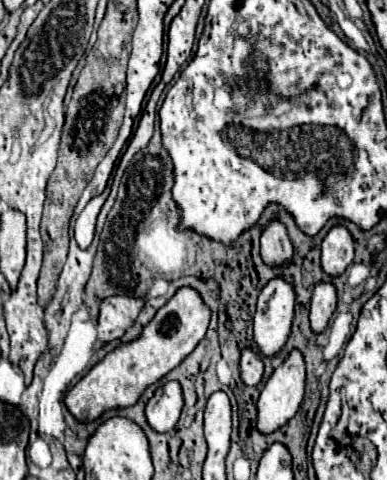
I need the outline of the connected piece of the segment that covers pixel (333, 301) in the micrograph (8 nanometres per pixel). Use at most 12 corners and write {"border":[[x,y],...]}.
{"border":[[329,282],[313,290],[309,322],[323,332],[337,308],[337,294]]}

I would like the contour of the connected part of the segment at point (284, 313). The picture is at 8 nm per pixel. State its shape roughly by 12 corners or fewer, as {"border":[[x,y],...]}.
{"border":[[283,278],[259,294],[253,336],[275,356],[291,334],[295,290]]}

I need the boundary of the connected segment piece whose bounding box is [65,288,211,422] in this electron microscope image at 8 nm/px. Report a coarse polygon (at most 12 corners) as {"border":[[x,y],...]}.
{"border":[[181,288],[67,394],[79,422],[133,406],[189,356],[209,308]]}

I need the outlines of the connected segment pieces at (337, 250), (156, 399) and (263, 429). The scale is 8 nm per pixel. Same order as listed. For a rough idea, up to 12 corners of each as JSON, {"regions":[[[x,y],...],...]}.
{"regions":[[[345,226],[329,230],[321,266],[339,276],[353,262],[353,238]],[[167,382],[147,402],[145,416],[155,432],[175,428],[183,408],[181,386]],[[301,352],[267,380],[257,400],[257,430],[271,434],[303,400]]]}

